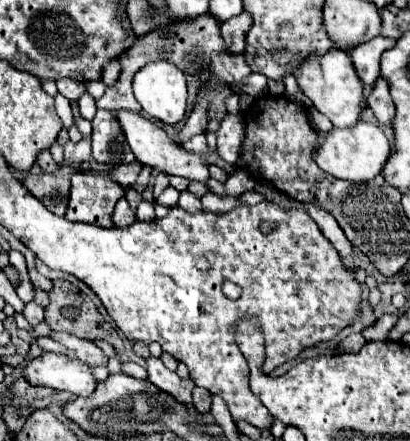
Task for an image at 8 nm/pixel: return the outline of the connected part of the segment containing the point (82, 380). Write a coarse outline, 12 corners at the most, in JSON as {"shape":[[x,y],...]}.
{"shape":[[59,353],[31,359],[23,377],[35,387],[89,397],[89,365]]}

